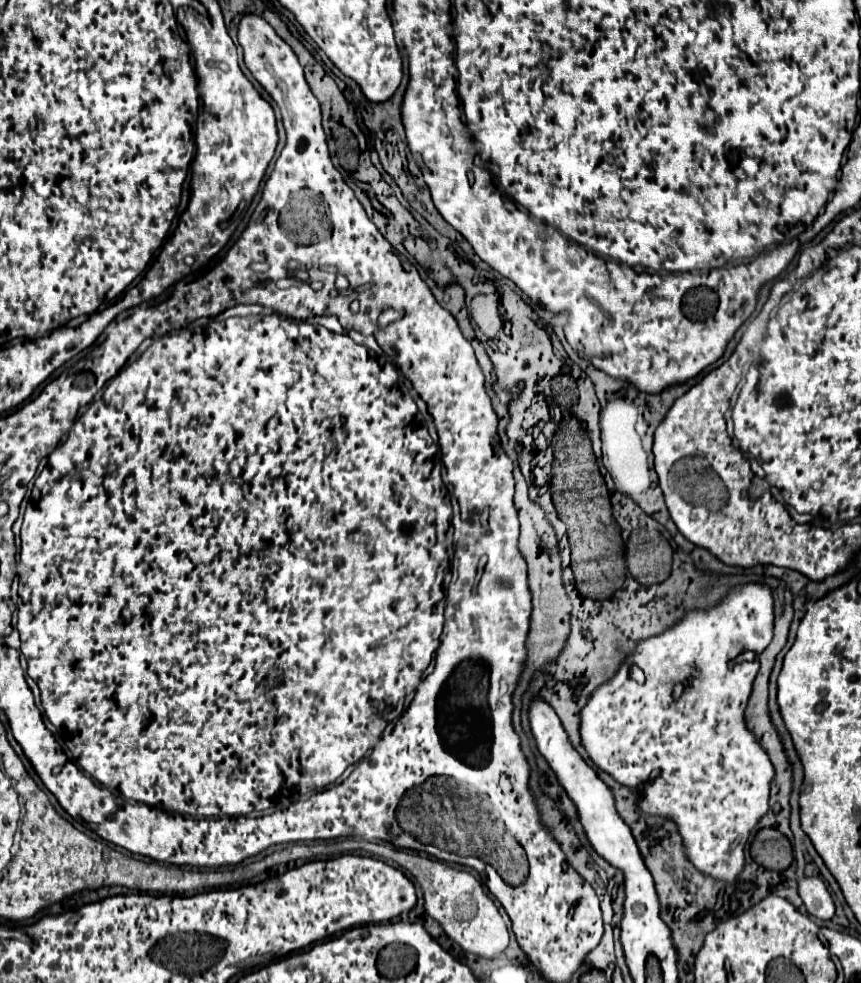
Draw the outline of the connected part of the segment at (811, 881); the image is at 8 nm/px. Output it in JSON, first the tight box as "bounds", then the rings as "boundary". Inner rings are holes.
{"bounds":[799,878,835,920],"boundary":[[[803,878],[799,882],[799,896],[813,918],[831,920],[835,916],[833,898],[819,878]]]}

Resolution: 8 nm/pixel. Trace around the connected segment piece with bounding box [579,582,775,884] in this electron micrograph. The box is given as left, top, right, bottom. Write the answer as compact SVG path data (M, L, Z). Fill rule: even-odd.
M749 582L749 584L739 584L739 586L733 586L723 598L719 604L715 606L709 606L709 608L695 608L695 610L687 610L685 616L681 618L679 624L675 624L673 628L667 628L665 632L653 636L653 638L647 638L647 640L639 640L639 644L633 646L633 650L629 654L623 652L623 664L619 668L619 672L615 672L615 676L611 676L611 680L599 684L599 688L595 688L595 692L587 698L587 704L581 708L581 724L579 724L579 734L581 734L581 744L585 748L585 752L589 754L589 760L593 762L595 768L603 770L605 774L609 774L611 778L615 778L619 784L623 786L629 786L629 788L635 788L639 792L639 800L637 800L637 810L645 816L663 816L663 818L669 818L677 824L677 832L679 836L683 838L683 854L685 858L699 870L703 872L705 876L709 878L715 878L715 880L721 880L721 882L735 882L745 866L745 844L749 842L749 836L751 836L751 830L757 826L757 822L767 814L769 810L769 790L771 790L771 782L775 778L775 768L769 760L769 754L767 750L759 744L759 738L755 736L753 730L747 728L747 720L745 720L745 708L747 708L747 700L751 696L751 690L753 690L753 680L759 672L759 664L757 660L753 662L745 662L745 666L741 666L741 676L731 676L731 670L733 670L733 660L745 652L745 650L753 650L757 654L761 654L769 644L771 644L771 638L773 638L773 626L775 626L775 610L773 610L773 594L771 594L771 588L767 584L761 584L761 582ZM632 662L641 662L639 667L645 672L645 684L639 686L637 682L631 678L630 666ZM675 682L683 682L685 684L685 692L683 696L675 702L671 700L671 690L673 690L673 684ZM653 770L659 770L657 776L651 776Z

